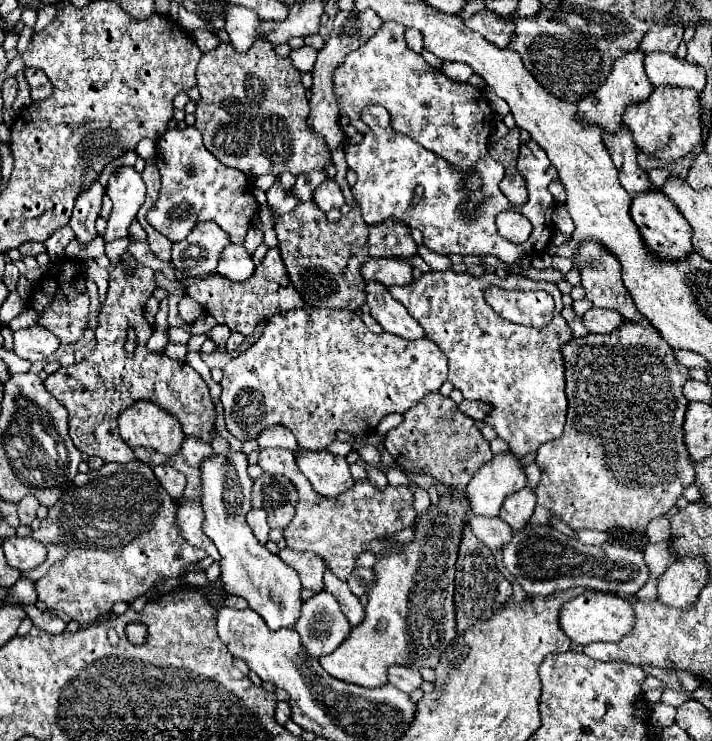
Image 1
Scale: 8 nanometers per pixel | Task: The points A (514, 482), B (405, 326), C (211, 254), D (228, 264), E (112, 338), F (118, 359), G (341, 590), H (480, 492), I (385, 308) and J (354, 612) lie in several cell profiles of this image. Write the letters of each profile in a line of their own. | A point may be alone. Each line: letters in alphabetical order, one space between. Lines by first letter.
A H
B I
C
D
E F
G J

